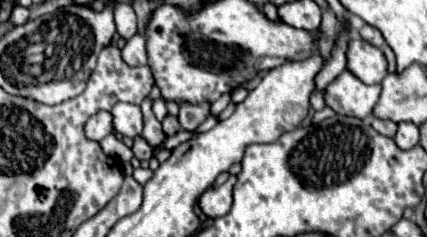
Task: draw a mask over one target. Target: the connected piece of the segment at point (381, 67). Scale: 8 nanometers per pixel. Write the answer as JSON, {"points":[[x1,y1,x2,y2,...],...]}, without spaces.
{"points":[[359,36,349,44,347,68,365,84,381,84,387,76,387,60,383,52]]}

